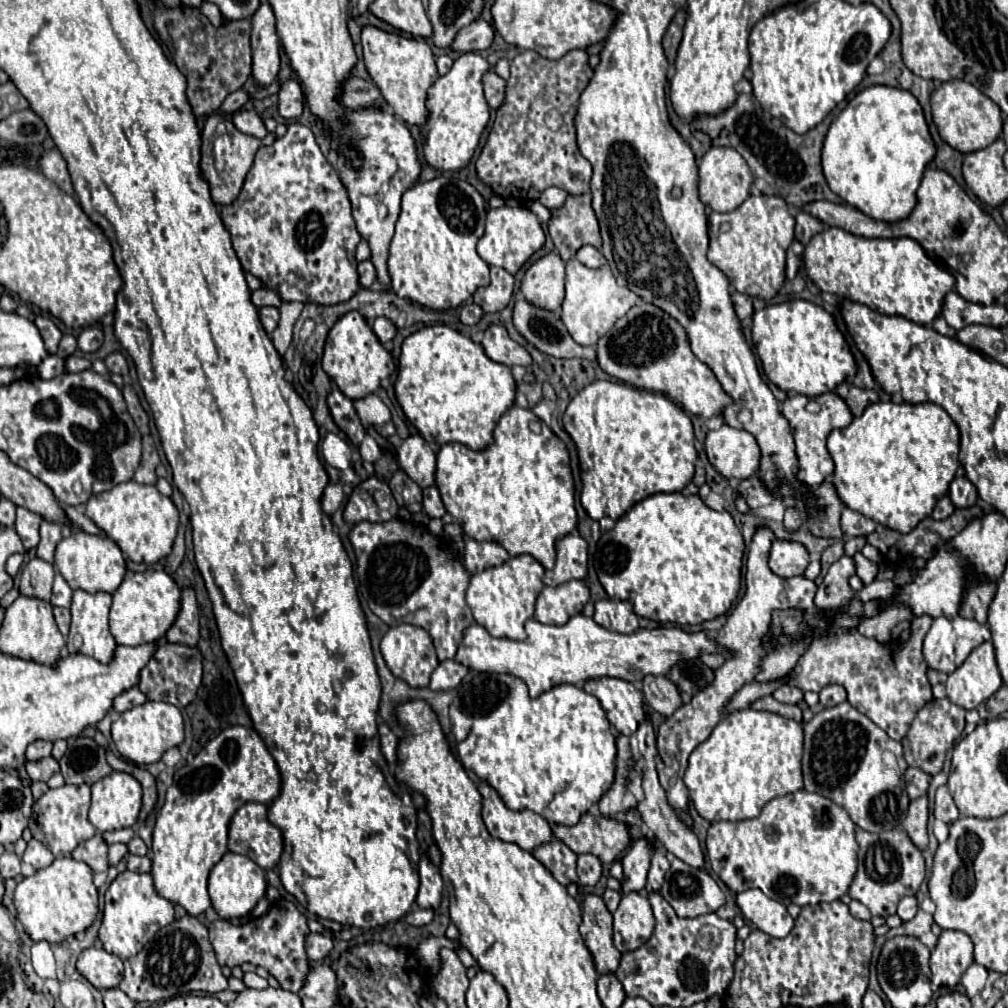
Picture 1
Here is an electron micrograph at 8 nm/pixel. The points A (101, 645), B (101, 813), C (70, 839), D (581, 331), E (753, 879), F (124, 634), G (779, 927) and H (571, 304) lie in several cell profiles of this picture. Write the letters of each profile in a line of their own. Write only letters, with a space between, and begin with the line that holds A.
A
B
C
D H
E
F
G

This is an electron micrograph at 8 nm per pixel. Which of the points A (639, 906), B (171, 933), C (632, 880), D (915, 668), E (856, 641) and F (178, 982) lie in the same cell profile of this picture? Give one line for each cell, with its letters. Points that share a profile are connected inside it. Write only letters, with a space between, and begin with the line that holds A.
A
B F
C
D E

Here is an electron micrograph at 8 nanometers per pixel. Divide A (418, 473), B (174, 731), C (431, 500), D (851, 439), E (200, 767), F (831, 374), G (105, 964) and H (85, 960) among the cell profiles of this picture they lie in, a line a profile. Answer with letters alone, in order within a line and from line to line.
A
B
C
D
E
F
G H

